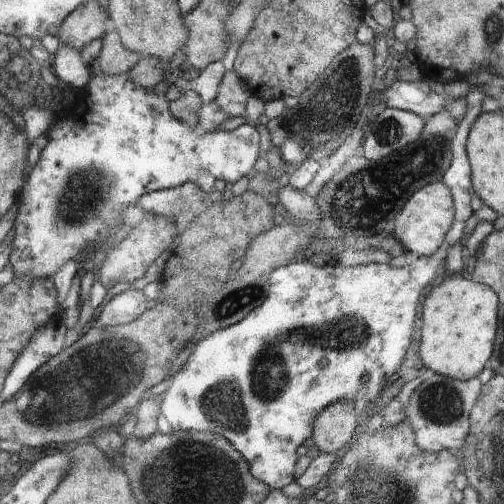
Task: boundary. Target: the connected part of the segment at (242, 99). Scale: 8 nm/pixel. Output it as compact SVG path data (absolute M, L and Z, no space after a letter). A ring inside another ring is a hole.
M234 70L228 71L217 98L220 108L232 117L244 116L246 100L250 96L252 96L252 92L248 90L246 82L238 74L235 74Z

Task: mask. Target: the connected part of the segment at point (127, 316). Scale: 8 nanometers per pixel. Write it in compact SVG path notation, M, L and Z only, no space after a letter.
M130 289L124 291L104 307L97 320L97 327L126 325L138 320L145 312L150 310L150 298L143 290Z

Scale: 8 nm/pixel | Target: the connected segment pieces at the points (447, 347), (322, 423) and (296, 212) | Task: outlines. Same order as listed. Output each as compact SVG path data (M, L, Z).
M464 273L460 278L448 278L435 287L430 295L424 300L424 314L422 319L422 338L420 338L420 348L418 354L426 368L430 368L436 374L467 382L480 374L480 370L486 366L488 358L493 357L492 346L497 334L499 301L492 287L476 283L470 280Z
M334 402L314 422L314 444L321 453L337 455L356 432L356 414L352 402Z
M282 186L278 190L278 200L285 208L285 214L290 214L293 221L320 222L322 210L318 208L316 199L312 198L306 190L296 190L292 186Z

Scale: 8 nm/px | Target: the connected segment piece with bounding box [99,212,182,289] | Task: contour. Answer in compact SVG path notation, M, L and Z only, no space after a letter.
M145 212L144 220L131 230L117 246L106 247L103 255L103 269L99 272L101 281L107 289L114 288L119 282L134 282L144 278L150 266L172 246L182 235L180 226L174 218Z

